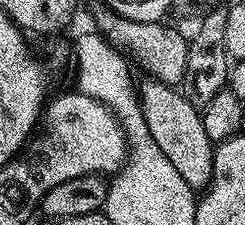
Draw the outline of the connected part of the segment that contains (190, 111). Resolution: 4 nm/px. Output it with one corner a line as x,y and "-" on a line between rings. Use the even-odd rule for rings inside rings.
156,80
145,81
149,82
140,83
139,97
143,108
143,118
147,120
147,128
151,132
151,140
155,140
155,144
159,144
159,148
163,148
163,156
167,156
167,160
171,160
171,165
178,170
179,176
183,176
183,180
187,180
187,184
191,189
195,192
204,191
213,175
215,143
210,140
203,128
201,110
193,106
191,100
187,100
178,87
169,86
165,82

